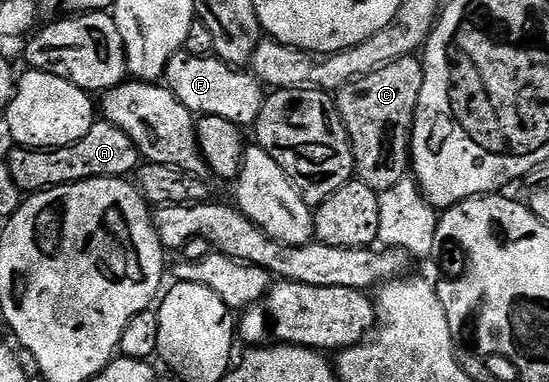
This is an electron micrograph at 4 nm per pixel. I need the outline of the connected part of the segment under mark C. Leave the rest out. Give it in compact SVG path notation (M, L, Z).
M411 56L409 58L401 58L392 64L388 64L384 68L380 68L380 72L372 72L372 76L364 76L357 78L354 82L348 83L344 88L340 88L336 92L336 105L338 108L338 115L342 117L344 128L350 137L350 147L354 153L354 168L356 171L357 181L368 184L368 188L377 190L379 192L392 188L392 184L400 184L400 180L407 177L408 171L411 169L412 163L410 161L410 133L414 127L414 113L418 107L420 100L420 88L424 84L424 72L422 71L421 61L417 57Z

